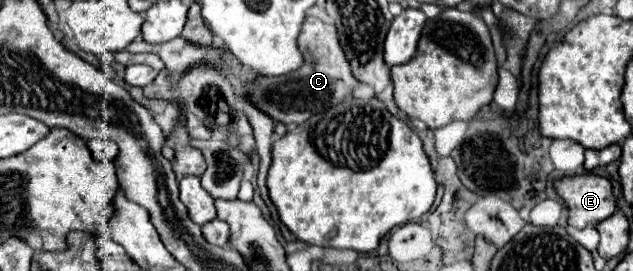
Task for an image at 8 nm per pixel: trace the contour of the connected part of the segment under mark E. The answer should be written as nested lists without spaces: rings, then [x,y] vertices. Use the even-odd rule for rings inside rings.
[[[566,176],[556,182],[556,192],[566,200],[570,208],[568,224],[574,228],[594,228],[616,212],[612,184],[602,176]]]

